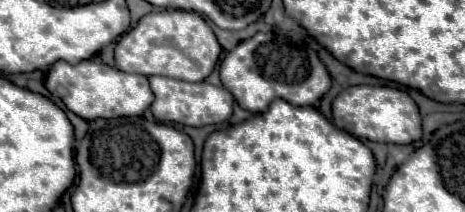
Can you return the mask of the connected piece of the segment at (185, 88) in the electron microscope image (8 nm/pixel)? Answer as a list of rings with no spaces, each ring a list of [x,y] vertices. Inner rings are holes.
[[[149,76],[151,90],[155,94],[155,102],[151,104],[151,112],[161,122],[177,122],[187,126],[207,126],[221,124],[233,114],[235,98],[229,90],[207,84],[207,82],[183,82],[167,76]]]

